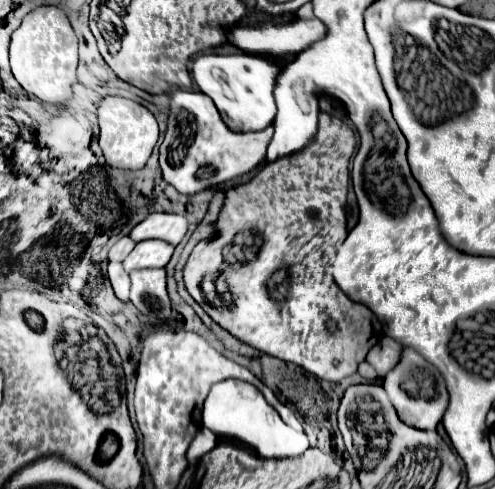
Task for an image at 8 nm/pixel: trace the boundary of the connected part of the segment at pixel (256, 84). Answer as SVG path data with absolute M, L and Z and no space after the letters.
M205 54L193 62L191 76L199 86L199 90L215 102L223 122L231 130L257 132L267 128L275 120L277 104L275 104L273 88L275 88L277 76L281 74L281 68L283 64L279 62L265 62L253 56Z

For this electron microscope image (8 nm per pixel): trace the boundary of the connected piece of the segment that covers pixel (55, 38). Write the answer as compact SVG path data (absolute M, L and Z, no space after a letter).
M41 6L27 14L21 26L11 36L9 48L11 70L17 82L39 100L61 104L71 98L73 84L77 82L77 36L65 12L57 6Z

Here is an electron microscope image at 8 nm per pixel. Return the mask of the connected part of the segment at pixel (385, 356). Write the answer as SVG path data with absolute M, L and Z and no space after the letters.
M383 338L371 348L371 352L367 354L367 362L373 364L379 378L383 378L399 362L399 352L401 352L399 342L395 342L393 338Z

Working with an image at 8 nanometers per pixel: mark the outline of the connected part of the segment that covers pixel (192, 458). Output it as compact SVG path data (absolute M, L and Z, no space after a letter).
M201 428L197 432L197 436L193 438L189 450L187 450L187 458L191 464L197 464L197 460L205 454L205 452L211 452L213 448L217 446L217 434L215 432L209 432L209 428Z

